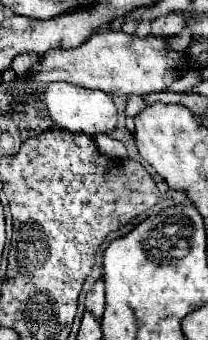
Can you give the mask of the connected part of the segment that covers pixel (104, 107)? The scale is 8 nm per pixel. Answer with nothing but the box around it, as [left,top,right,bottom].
[43,82,117,136]

